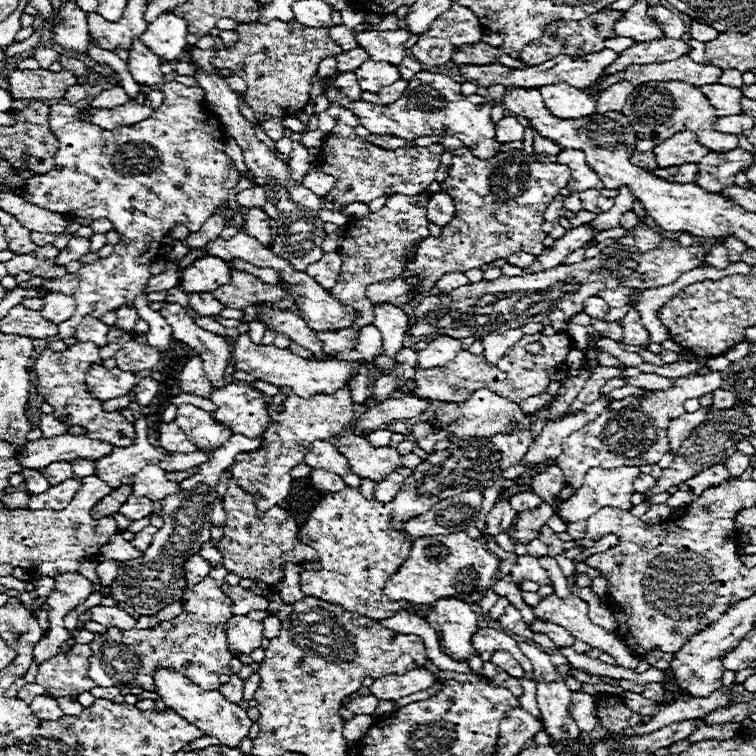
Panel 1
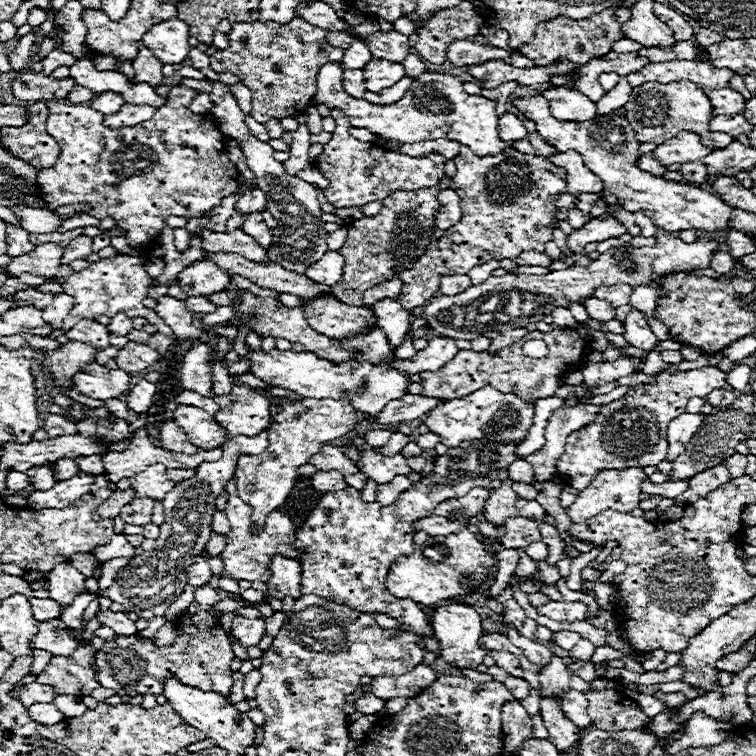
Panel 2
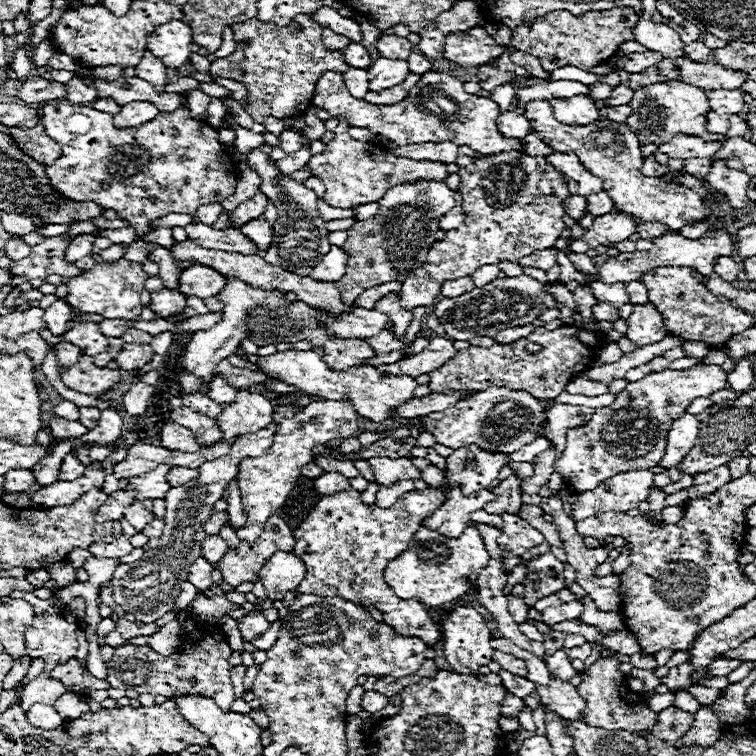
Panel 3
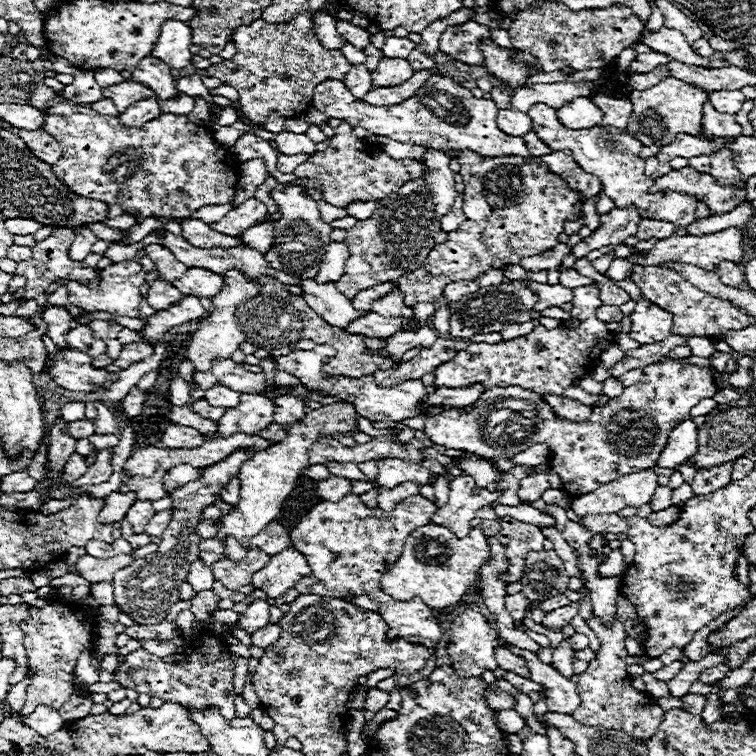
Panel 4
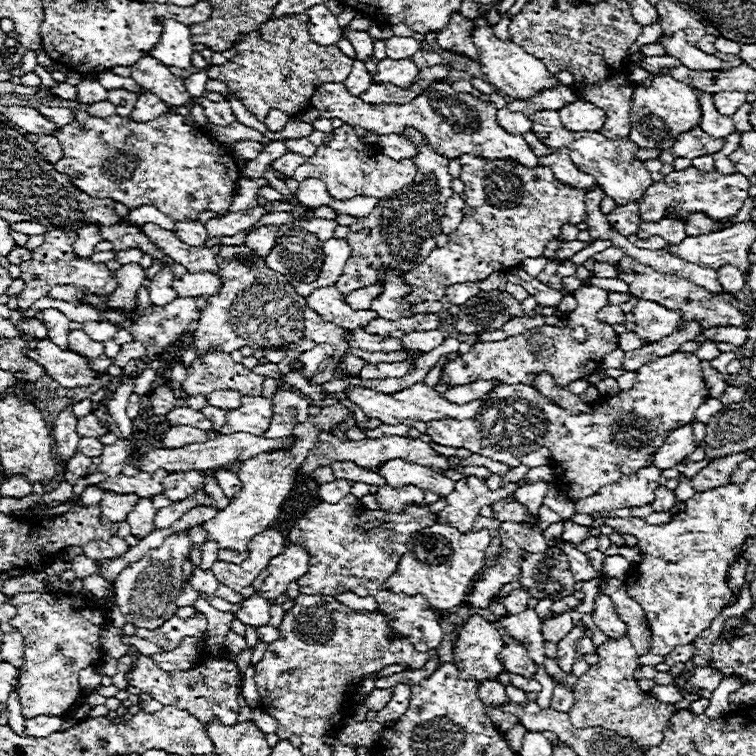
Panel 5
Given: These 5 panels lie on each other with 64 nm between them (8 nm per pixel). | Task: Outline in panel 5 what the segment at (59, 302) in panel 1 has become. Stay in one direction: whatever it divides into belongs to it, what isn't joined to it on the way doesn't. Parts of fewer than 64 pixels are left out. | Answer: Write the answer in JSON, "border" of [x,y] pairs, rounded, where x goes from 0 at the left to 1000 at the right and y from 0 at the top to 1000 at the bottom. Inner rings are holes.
{"border":[[[63,407],[63,410],[56,410],[56,426],[63,437],[63,447],[79,458],[82,463],[90,463],[90,442],[93,442],[93,423],[79,413],[79,410],[71,410],[71,407]]]}

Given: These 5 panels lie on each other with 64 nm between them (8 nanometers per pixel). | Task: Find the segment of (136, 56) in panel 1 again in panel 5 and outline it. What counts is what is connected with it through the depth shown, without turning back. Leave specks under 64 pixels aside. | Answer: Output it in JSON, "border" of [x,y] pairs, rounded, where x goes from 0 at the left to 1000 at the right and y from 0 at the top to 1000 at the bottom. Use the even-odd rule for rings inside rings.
{"border":[[[190,74],[180,82],[180,87],[172,87],[175,101],[188,116],[204,119],[217,135],[225,135],[228,140],[246,140],[257,127],[246,122],[246,114],[238,103],[225,98],[220,87],[214,87],[209,79]]]}

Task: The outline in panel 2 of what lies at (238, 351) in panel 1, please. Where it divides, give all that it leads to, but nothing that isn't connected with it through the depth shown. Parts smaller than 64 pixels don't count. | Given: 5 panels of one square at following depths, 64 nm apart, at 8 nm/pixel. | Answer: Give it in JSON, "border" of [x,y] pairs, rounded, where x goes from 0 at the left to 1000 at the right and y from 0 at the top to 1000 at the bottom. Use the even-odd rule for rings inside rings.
{"border":[[[328,460],[328,474],[333,479],[331,492],[360,511],[389,516],[402,526],[444,529],[450,526],[452,519],[458,519],[466,537],[474,545],[489,550],[500,550],[513,532],[532,526],[537,521],[537,513],[542,511],[542,503],[532,497],[526,489],[495,484],[489,479],[458,479],[452,484],[442,484],[439,479],[421,474],[415,466],[386,466],[386,463],[368,463],[368,460],[362,460],[360,466],[347,466],[347,463],[336,466]]]}

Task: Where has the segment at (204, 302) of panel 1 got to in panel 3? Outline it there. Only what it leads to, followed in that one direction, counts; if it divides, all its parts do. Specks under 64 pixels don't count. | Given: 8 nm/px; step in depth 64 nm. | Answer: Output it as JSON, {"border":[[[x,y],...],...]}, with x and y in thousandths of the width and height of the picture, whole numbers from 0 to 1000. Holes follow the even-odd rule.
{"border":[[[249,392],[246,394],[246,407],[241,413],[241,421],[254,421],[254,418],[265,418],[265,415],[275,415],[275,407],[270,405],[270,399],[259,392]]]}

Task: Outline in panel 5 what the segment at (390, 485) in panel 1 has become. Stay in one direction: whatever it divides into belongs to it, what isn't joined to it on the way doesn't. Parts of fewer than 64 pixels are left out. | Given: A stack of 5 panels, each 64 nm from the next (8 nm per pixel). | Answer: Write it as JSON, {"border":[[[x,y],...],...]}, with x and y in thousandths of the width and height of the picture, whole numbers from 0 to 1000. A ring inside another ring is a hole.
{"border":[[[503,643],[495,656],[503,667],[503,675],[524,677],[524,680],[534,677],[537,669],[542,667],[561,667],[561,651],[553,648],[550,643],[537,643],[537,646]]]}

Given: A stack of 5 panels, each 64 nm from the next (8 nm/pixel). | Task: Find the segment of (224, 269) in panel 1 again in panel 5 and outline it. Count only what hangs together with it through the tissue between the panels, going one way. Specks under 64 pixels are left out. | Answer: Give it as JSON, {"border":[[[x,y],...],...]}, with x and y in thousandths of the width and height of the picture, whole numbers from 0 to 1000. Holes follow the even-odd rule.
{"border":[[[246,360],[241,368],[228,373],[230,384],[243,394],[262,394],[262,392],[283,392],[288,389],[294,373],[286,362],[272,360]]]}

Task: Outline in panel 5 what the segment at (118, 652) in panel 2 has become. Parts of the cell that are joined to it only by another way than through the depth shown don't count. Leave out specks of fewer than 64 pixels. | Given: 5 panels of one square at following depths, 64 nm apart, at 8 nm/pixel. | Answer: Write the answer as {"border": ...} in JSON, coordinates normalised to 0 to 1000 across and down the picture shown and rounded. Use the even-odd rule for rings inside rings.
{"border":[[[188,868],[180,878],[180,884],[169,892],[172,905],[185,910],[188,915],[198,918],[204,926],[214,929],[217,934],[235,934],[241,939],[249,939],[257,950],[262,950],[270,960],[275,960],[280,952],[288,952],[296,960],[310,960],[315,952],[315,902],[312,902],[312,878],[304,873],[280,873],[267,870],[257,884],[243,889],[217,889],[212,886],[196,868]]]}

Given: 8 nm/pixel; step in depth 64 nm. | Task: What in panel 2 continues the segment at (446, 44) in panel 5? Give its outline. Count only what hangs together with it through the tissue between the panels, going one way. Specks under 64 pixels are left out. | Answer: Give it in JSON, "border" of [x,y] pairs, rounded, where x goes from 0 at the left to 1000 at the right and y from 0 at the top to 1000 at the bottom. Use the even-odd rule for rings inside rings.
{"border":[[[638,45],[619,53],[601,53],[593,61],[593,79],[603,87],[627,87],[627,82],[648,82],[648,77],[669,77],[669,82],[675,82],[672,69],[638,56]]]}

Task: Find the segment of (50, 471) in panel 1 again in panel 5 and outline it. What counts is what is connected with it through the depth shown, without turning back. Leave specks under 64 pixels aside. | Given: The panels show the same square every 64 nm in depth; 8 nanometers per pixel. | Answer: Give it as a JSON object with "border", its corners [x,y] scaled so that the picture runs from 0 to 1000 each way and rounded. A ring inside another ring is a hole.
{"border":[[[108,598],[98,601],[87,611],[87,616],[85,616],[85,632],[87,632],[87,638],[93,638],[98,643],[103,638],[103,632],[108,632],[114,627],[114,622],[116,622],[119,614],[122,614],[122,606],[119,603],[111,603]]]}

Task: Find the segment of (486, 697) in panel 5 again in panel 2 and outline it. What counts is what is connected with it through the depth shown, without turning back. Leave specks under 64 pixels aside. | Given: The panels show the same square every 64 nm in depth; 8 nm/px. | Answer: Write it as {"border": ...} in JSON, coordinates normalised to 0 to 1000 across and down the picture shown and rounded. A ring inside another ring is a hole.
{"border":[[[680,923],[664,934],[664,979],[667,997],[680,997],[683,989],[701,974],[704,955],[696,937]]]}

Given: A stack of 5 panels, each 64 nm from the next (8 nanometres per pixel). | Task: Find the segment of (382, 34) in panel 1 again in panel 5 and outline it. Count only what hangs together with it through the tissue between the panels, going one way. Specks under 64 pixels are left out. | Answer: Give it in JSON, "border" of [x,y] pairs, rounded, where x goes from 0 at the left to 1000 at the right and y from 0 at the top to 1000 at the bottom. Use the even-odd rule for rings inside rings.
{"border":[[[519,48],[511,53],[511,71],[516,79],[532,79],[532,77],[542,77],[556,66],[556,56],[550,56],[548,50],[526,50]]]}

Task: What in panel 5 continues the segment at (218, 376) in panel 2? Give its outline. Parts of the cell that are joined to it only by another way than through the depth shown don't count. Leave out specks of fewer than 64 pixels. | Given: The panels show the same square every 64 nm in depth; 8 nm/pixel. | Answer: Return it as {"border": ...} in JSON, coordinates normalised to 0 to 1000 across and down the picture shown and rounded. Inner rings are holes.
{"border":[[[286,516],[272,521],[272,529],[278,537],[294,542],[312,542],[315,537],[320,537],[320,521],[315,521],[312,516]]]}

